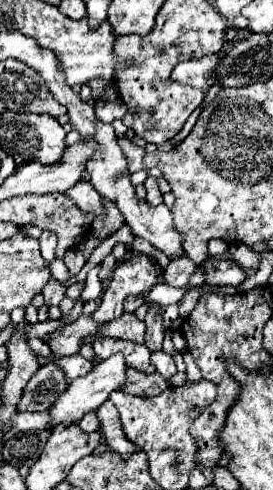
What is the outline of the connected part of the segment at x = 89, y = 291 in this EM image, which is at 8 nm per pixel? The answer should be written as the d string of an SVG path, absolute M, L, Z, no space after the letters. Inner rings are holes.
M96 266L87 274L86 284L82 290L81 298L83 299L94 299L98 297L98 291L102 290L102 284L98 278L100 266Z

